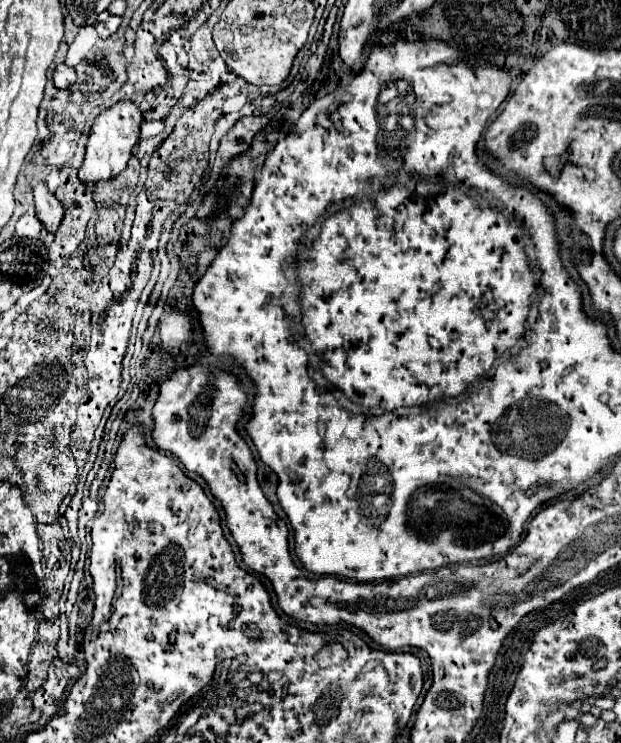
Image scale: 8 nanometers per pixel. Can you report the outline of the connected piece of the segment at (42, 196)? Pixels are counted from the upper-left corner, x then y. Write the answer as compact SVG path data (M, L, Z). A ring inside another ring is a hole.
M37 183L33 187L33 197L35 197L35 211L37 211L39 221L43 223L45 229L55 233L57 225L61 223L61 219L65 215L65 209L63 209L61 201L53 193L47 191L45 183Z

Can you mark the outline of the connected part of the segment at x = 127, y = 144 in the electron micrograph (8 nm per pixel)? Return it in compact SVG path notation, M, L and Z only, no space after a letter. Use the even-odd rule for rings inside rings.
M129 99L119 101L119 103L111 105L109 109L105 109L93 121L93 127L89 131L89 139L87 139L87 147L85 147L85 159L83 159L83 165L79 167L81 181L97 183L99 179L107 179L107 177L121 173L127 167L129 157L133 155L135 143L139 141L141 121L143 121L143 115L141 115L139 107Z

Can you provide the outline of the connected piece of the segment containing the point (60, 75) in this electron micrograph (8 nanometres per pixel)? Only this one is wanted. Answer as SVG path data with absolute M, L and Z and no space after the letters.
M65 63L57 65L55 71L53 71L53 83L59 89L67 89L69 85L75 83L75 69L73 67L67 67Z

